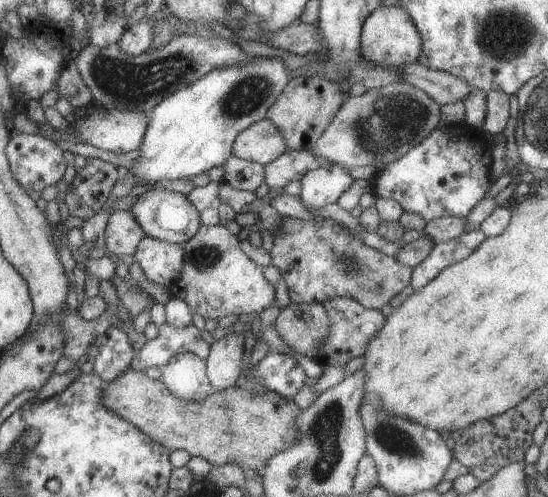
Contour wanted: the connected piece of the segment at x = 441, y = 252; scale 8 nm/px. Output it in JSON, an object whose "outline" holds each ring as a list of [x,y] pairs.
{"outline":[[[471,230],[469,233],[463,232],[455,239],[434,243],[429,255],[419,265],[412,268],[412,278],[409,284],[413,291],[425,287],[445,267],[469,257],[469,254],[473,253],[485,238],[485,234],[481,230]]]}

